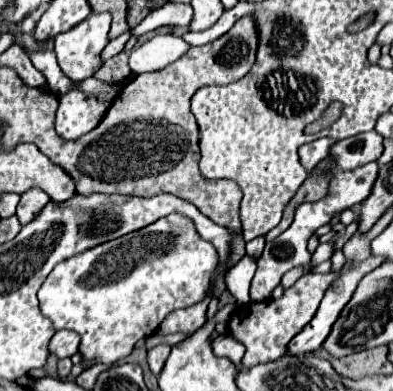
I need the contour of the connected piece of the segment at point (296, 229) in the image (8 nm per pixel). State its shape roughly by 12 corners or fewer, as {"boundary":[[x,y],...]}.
{"boundary":[[377,163],[337,171],[321,201],[299,205],[281,239],[265,245],[251,301],[307,265],[307,241],[341,211],[365,201]]}

